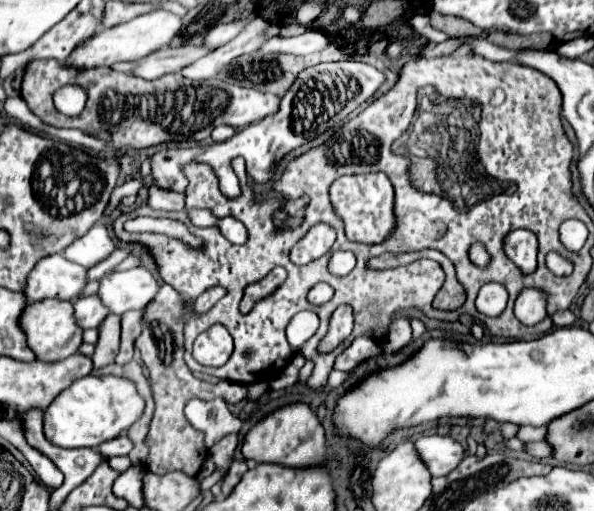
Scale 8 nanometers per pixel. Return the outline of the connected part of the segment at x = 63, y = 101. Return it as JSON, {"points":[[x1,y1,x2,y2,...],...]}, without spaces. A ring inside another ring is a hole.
{"points":[[65,85,55,93,55,107,65,115,77,115,87,103,85,89,77,85]]}

